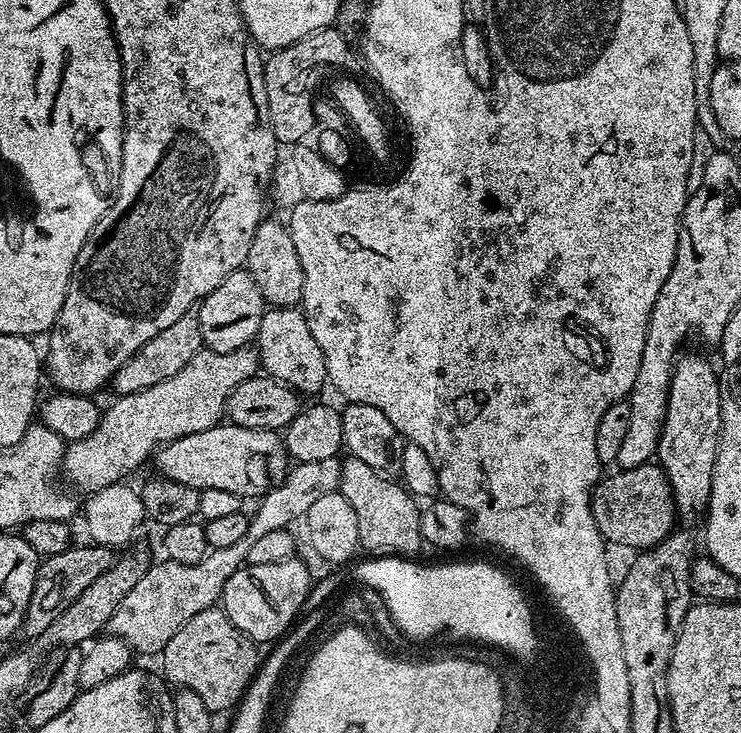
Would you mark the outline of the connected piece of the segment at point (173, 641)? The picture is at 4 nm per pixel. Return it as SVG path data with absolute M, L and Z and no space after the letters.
M223 607L207 608L202 610L202 614L194 614L194 618L190 618L190 622L186 622L186 626L182 626L182 630L178 630L178 634L170 638L170 642L166 642L162 653L162 661L164 660L162 676L169 685L177 689L194 690L194 694L198 694L198 698L206 702L206 706L213 714L220 714L224 711L227 713L240 703L241 698L244 697L244 691L248 688L248 683L256 674L258 667L256 651L258 651L257 645L249 636L242 634L242 630L234 626L234 622L230 622Z

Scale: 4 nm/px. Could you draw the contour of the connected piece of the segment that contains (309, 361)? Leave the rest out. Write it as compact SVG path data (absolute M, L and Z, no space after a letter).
M269 307L262 318L254 347L260 353L259 367L275 380L295 388L297 393L316 392L320 387L325 387L328 371L322 346L314 342L314 334L310 334L310 326L299 307Z

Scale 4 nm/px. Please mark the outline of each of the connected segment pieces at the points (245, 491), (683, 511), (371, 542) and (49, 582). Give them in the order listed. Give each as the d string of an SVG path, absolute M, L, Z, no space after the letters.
M221 422L210 430L190 434L164 445L154 456L154 464L165 480L182 482L201 490L230 490L230 494L247 498L265 496L276 484L281 484L290 467L290 457L284 449L279 431L271 428L247 428L231 422Z
M681 355L672 370L672 381L668 391L666 418L660 435L660 445L656 448L658 463L668 476L672 488L672 498L676 502L677 513L688 520L703 517L710 498L710 482L714 478L714 462L720 441L722 426L722 398L720 397L720 377L717 369L704 356Z
M349 455L340 466L340 487L342 498L350 502L354 519L358 522L358 538L361 549L373 557L398 556L412 558L422 548L420 514L422 511L417 497L409 494L403 483L374 470L358 458Z
M85 543L81 548L71 546L60 554L41 559L34 582L34 594L24 615L22 632L23 635L26 634L25 637L31 638L42 634L42 630L46 630L46 626L50 626L50 622L54 622L54 618L58 618L62 610L69 608L78 598L78 594L82 594L82 590L86 590L86 586L94 582L94 578L110 570L110 566L116 561L117 553L111 547L98 543Z

